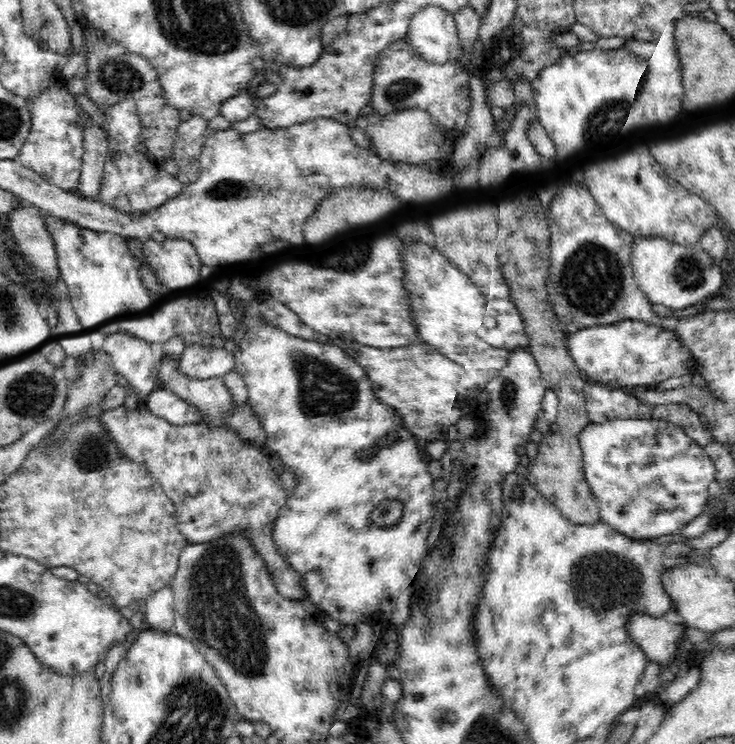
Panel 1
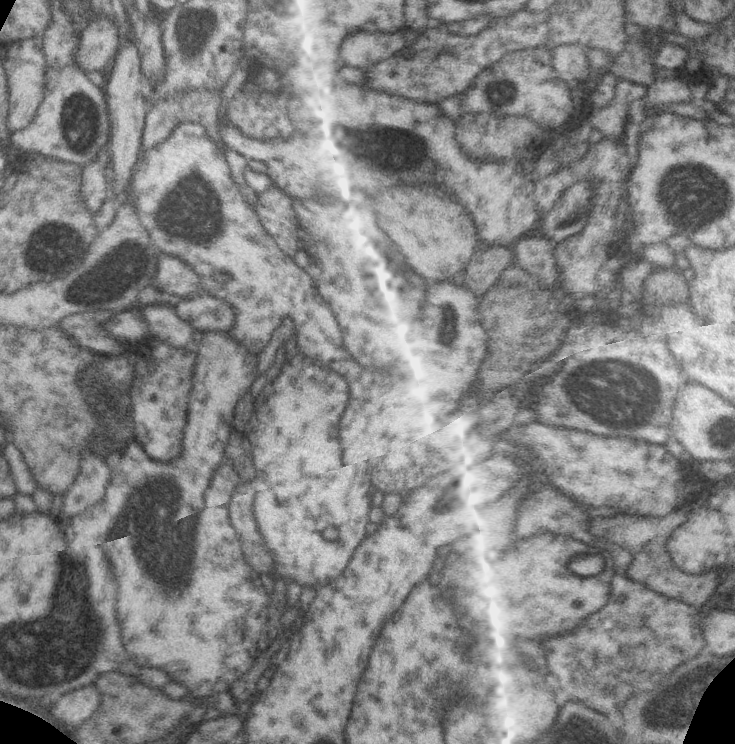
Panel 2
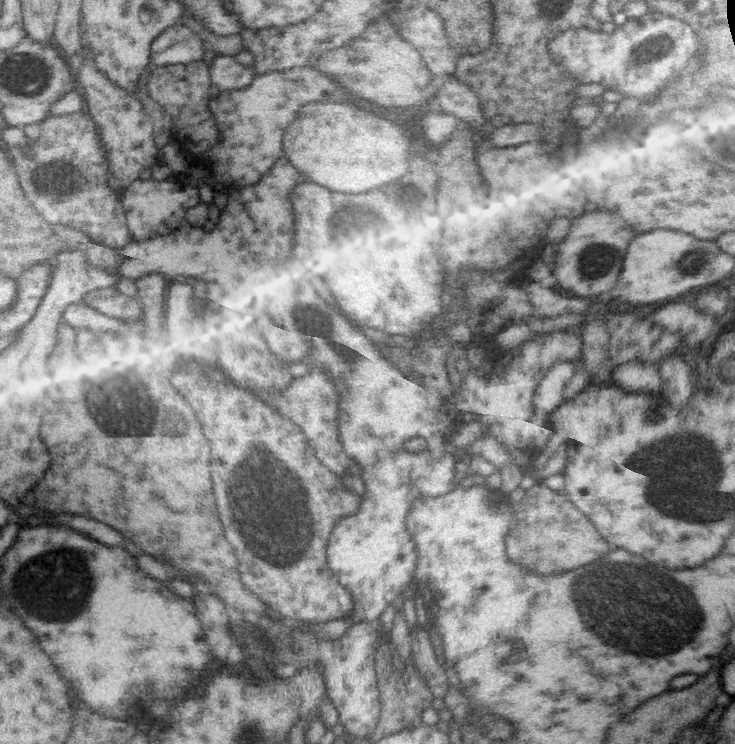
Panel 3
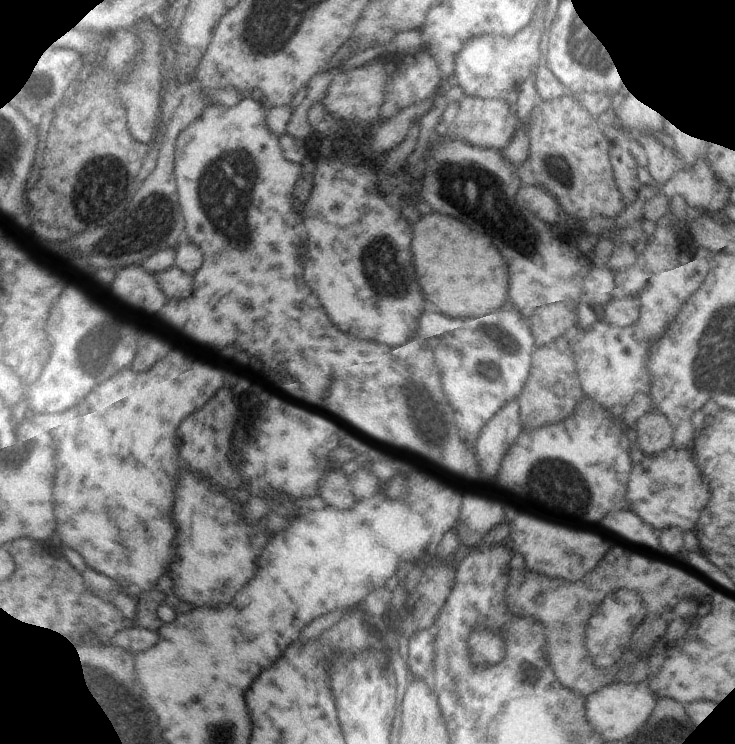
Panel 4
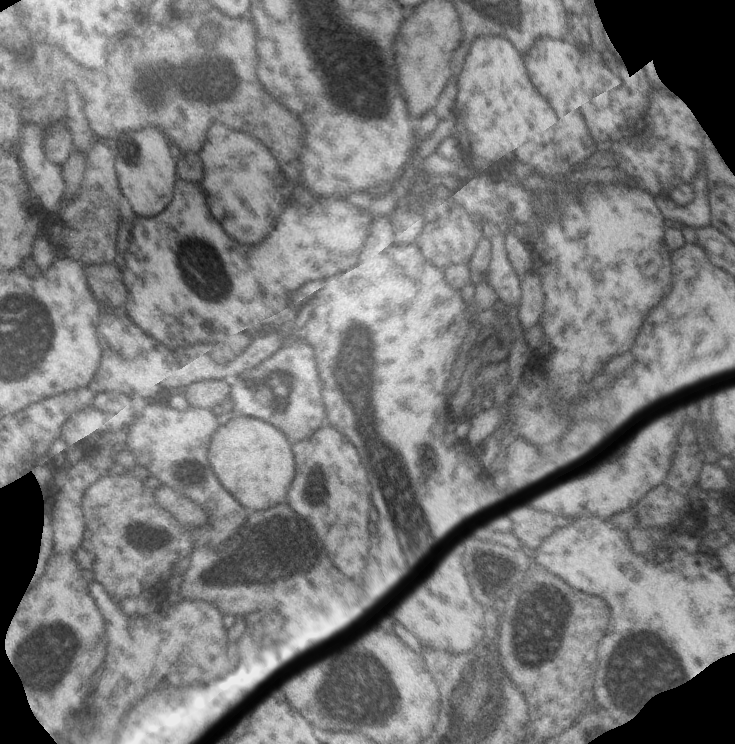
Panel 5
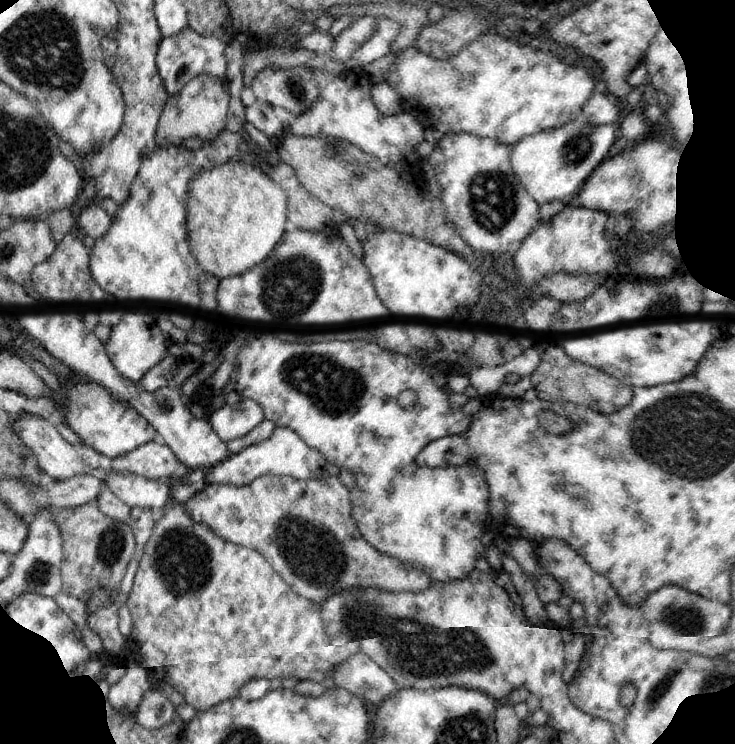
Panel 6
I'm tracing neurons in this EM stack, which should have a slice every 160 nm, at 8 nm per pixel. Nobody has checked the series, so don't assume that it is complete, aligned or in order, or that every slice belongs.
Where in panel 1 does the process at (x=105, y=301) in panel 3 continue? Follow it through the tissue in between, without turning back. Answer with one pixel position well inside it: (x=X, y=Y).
(x=138, y=362)

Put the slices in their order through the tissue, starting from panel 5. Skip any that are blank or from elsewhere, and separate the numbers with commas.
5, 4, 2, 1, 6, 3

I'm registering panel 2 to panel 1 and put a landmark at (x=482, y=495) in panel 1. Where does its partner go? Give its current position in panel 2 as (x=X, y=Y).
(x=385, y=571)

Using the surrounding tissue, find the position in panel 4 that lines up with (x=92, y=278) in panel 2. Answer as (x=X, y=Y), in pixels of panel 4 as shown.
(x=126, y=230)

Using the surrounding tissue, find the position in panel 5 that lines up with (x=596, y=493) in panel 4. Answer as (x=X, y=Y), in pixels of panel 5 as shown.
(x=158, y=242)

